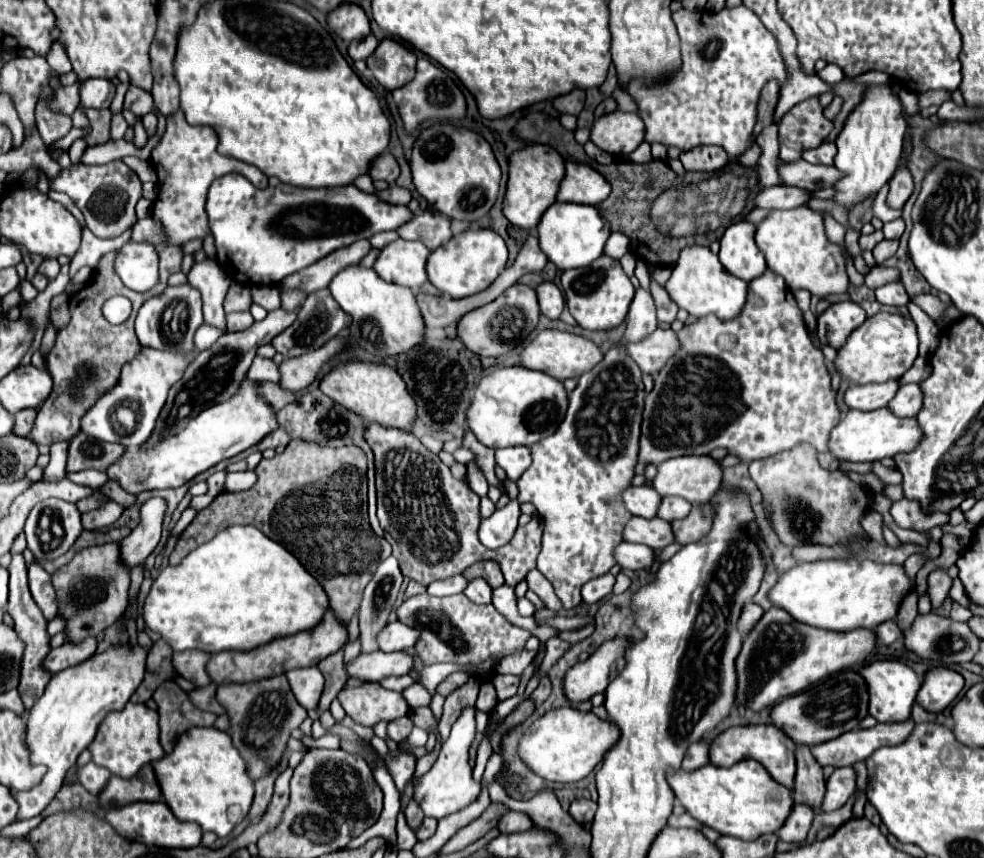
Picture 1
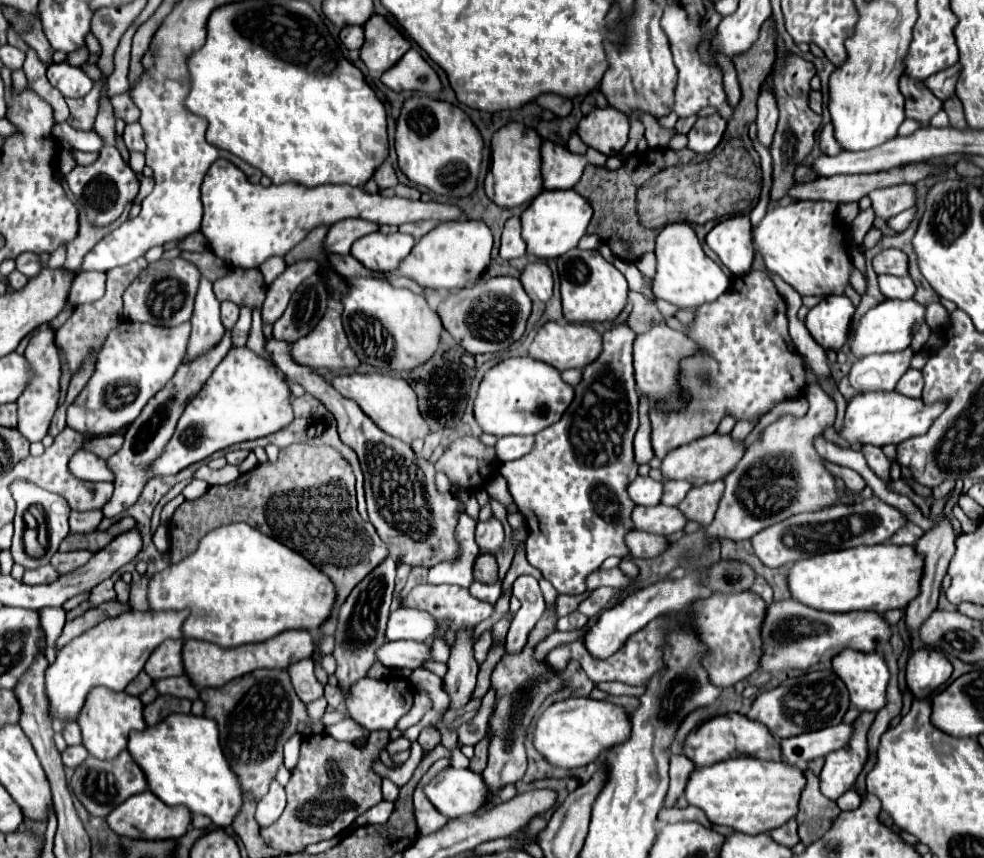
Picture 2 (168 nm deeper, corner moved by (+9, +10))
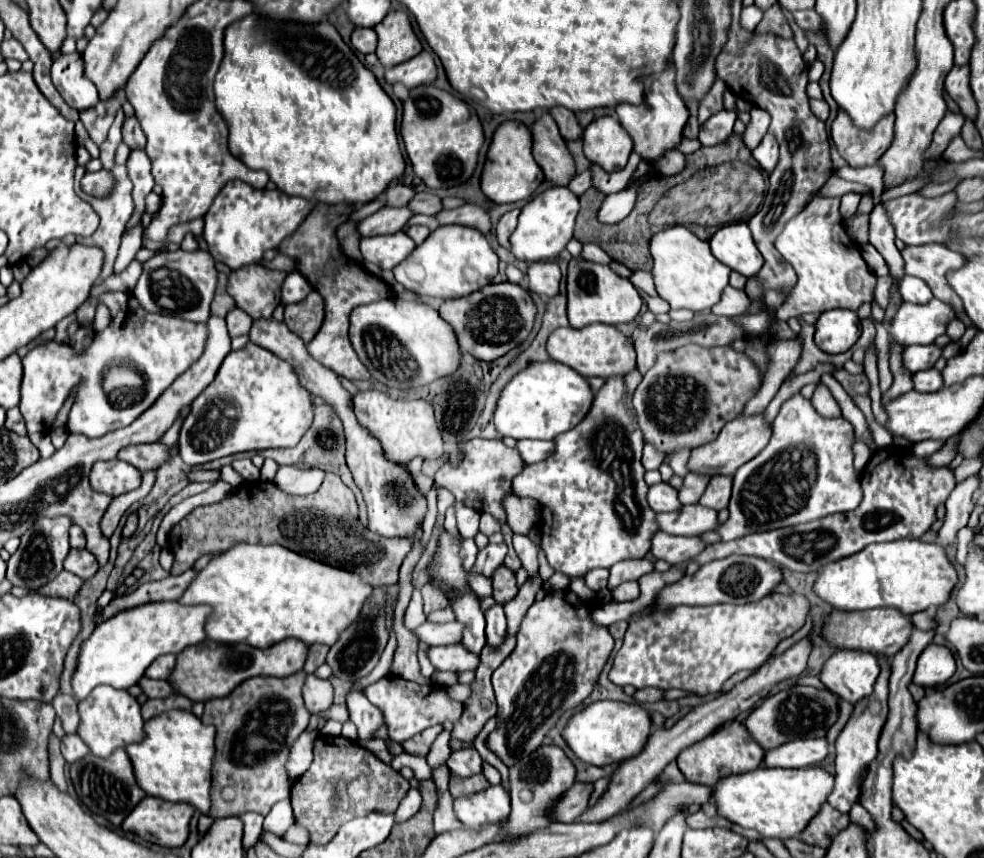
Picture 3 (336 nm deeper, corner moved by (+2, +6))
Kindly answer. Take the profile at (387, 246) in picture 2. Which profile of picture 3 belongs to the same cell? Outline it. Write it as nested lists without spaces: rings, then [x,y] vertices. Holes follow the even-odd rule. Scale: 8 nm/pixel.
[[[403,231],[391,235],[377,235],[377,237],[363,237],[361,239],[361,253],[363,259],[377,263],[381,269],[397,267],[407,255],[415,249],[413,239],[409,239]]]

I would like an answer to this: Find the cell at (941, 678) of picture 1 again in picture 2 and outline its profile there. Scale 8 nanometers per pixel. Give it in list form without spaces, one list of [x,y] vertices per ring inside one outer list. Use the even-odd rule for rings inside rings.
[[[918,649],[908,659],[906,681],[914,699],[930,697],[938,687],[942,687],[950,679],[950,675],[952,665],[940,651]]]

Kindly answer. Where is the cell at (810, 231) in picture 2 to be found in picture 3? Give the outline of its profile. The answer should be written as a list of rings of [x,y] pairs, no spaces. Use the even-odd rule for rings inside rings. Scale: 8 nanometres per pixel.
[[[815,197],[795,219],[787,223],[783,233],[777,237],[775,247],[779,253],[793,265],[799,281],[789,293],[787,301],[777,309],[781,311],[781,321],[787,321],[791,317],[801,317],[805,313],[825,313],[831,309],[851,309],[857,311],[863,303],[871,303],[875,299],[875,285],[877,277],[873,271],[869,271],[865,259],[861,257],[859,247],[855,241],[845,233],[843,219],[839,215],[839,199],[829,197]]]

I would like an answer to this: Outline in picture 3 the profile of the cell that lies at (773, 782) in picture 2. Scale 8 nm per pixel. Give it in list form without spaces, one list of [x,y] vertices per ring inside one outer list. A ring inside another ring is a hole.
[[[757,767],[755,771],[729,775],[715,785],[713,799],[717,803],[719,815],[731,819],[733,823],[755,829],[763,837],[773,837],[787,841],[797,837],[809,821],[821,811],[833,789],[833,775],[821,767],[805,769],[767,769]]]

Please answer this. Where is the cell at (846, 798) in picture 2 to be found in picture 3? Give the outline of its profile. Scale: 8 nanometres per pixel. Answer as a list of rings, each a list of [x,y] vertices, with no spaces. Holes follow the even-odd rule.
[[[859,803],[853,805],[853,809],[849,811],[849,817],[851,817],[851,821],[855,821],[855,823],[861,825],[861,827],[869,827],[869,829],[875,827],[875,821],[871,819],[871,815],[869,815],[867,810],[863,809],[863,805],[859,805]]]

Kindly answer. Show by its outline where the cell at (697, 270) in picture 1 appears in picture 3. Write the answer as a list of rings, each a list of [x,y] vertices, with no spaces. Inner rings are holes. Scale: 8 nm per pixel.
[[[683,225],[655,233],[651,239],[651,255],[655,259],[651,273],[655,279],[657,295],[665,299],[671,309],[711,309],[719,301],[723,289],[729,285],[729,267],[713,257],[707,241],[701,241]]]

